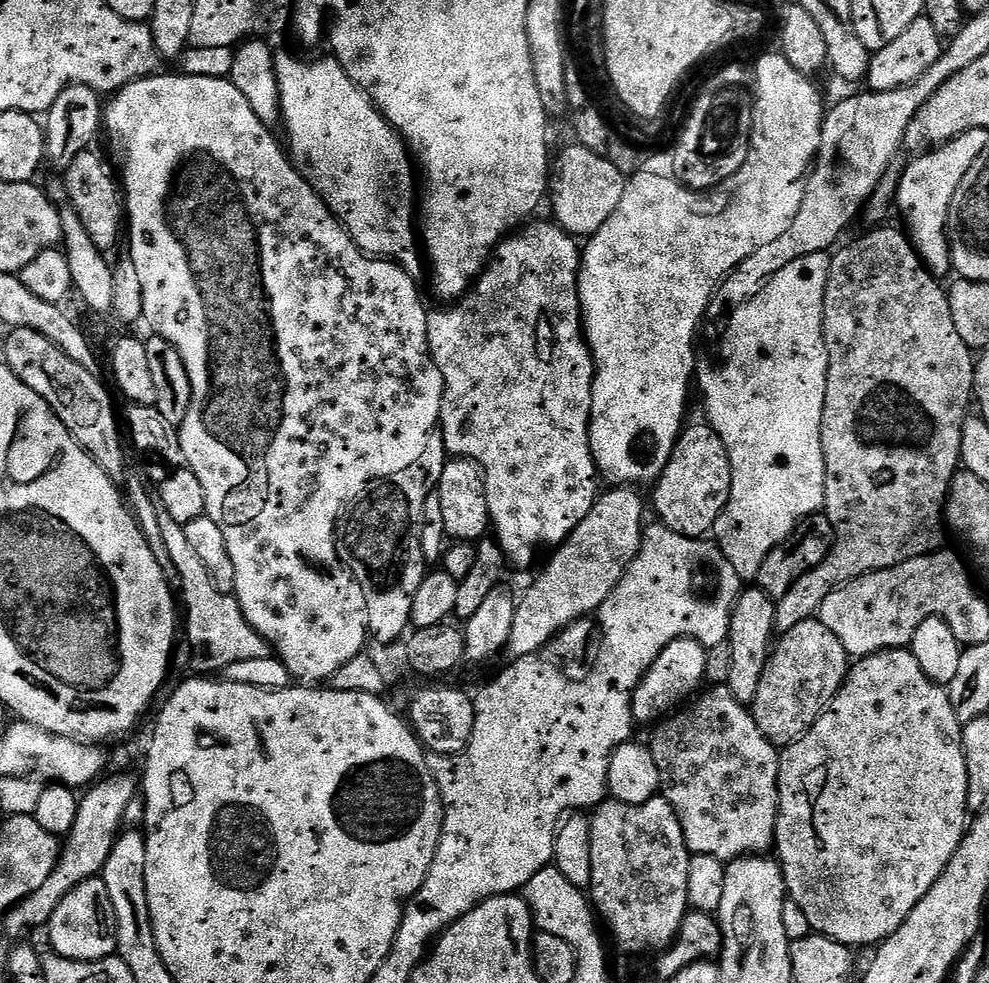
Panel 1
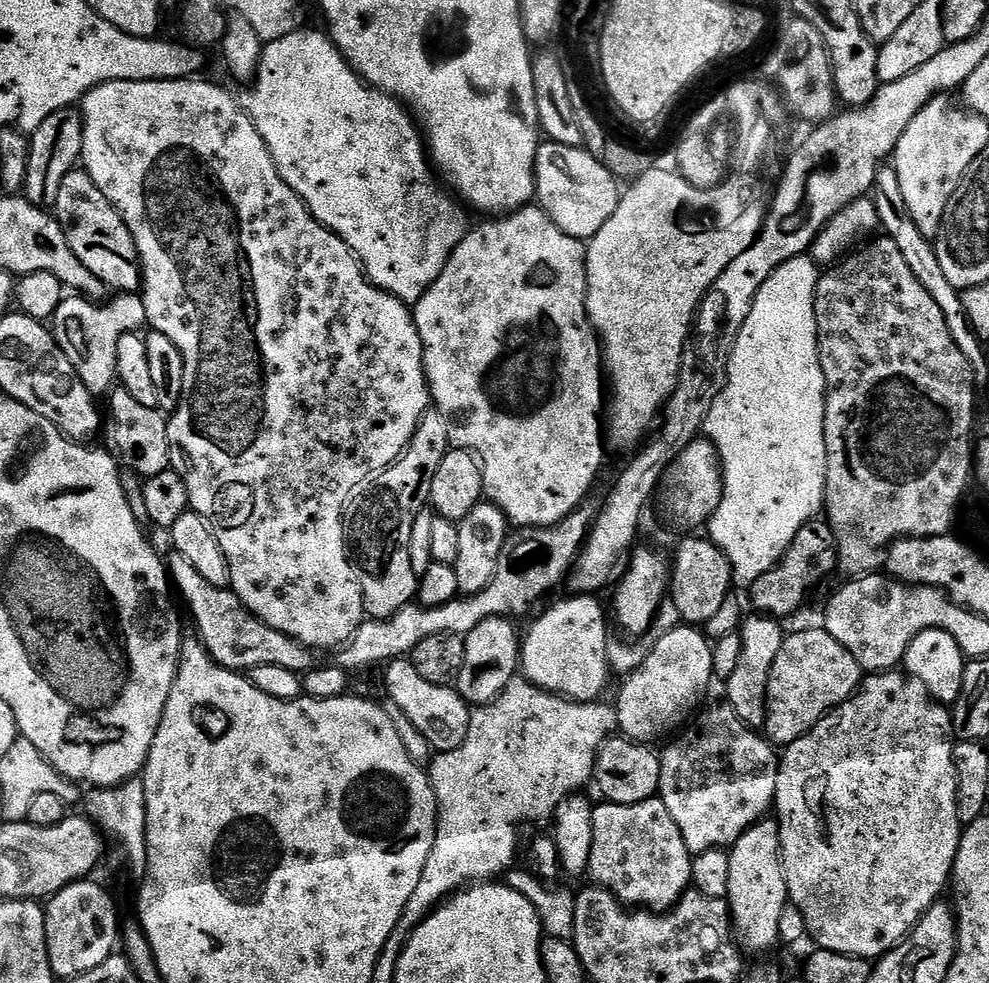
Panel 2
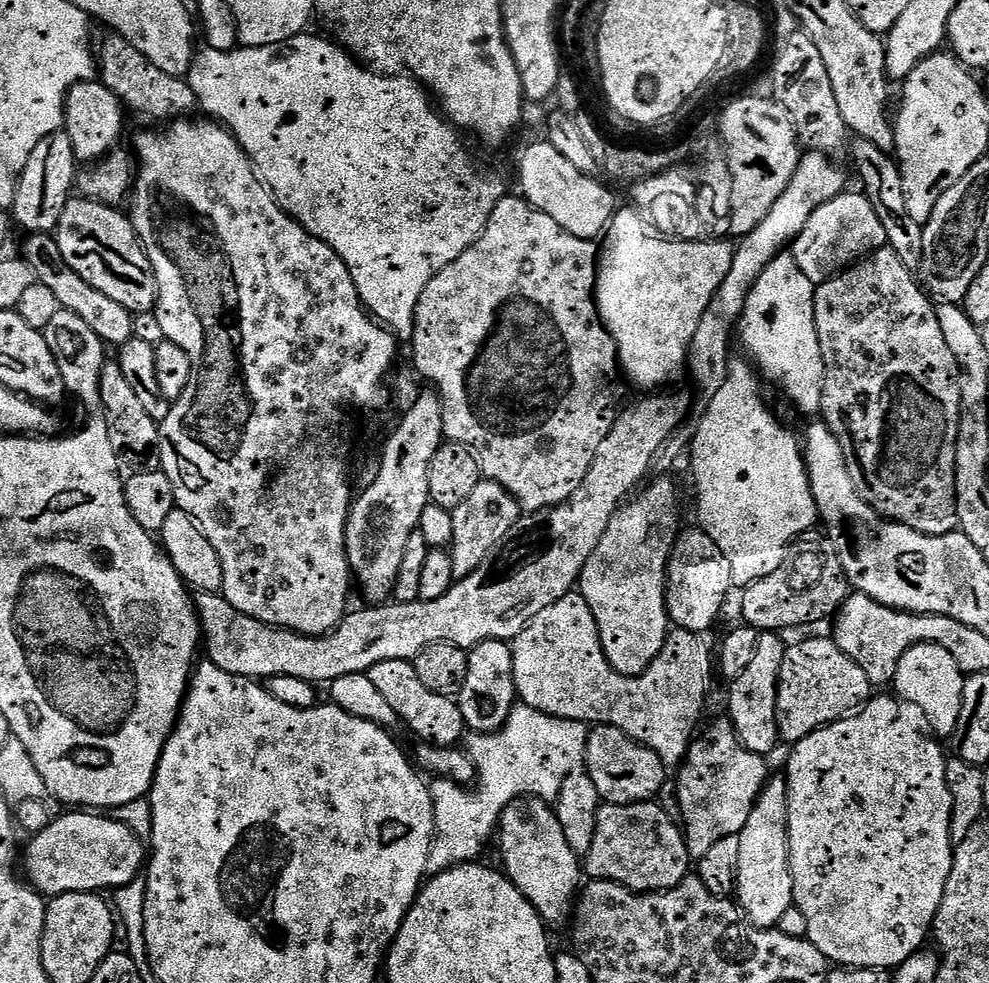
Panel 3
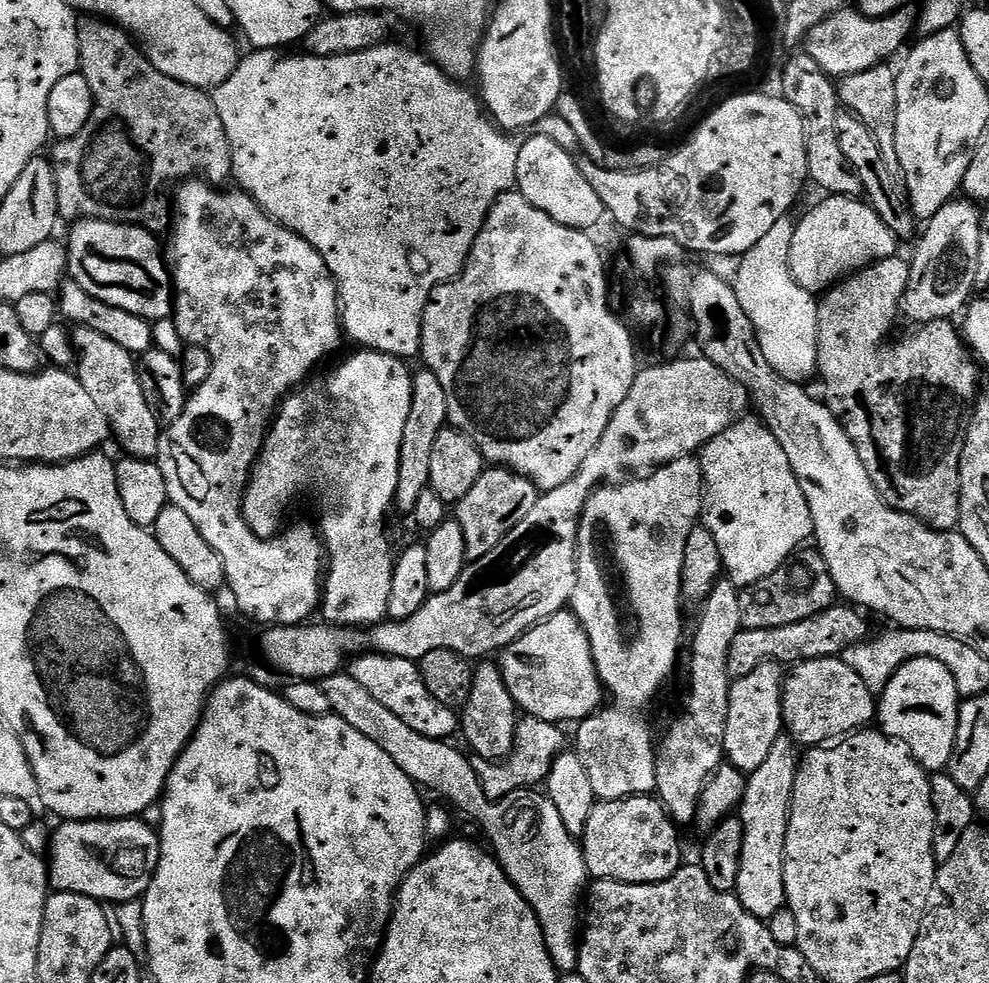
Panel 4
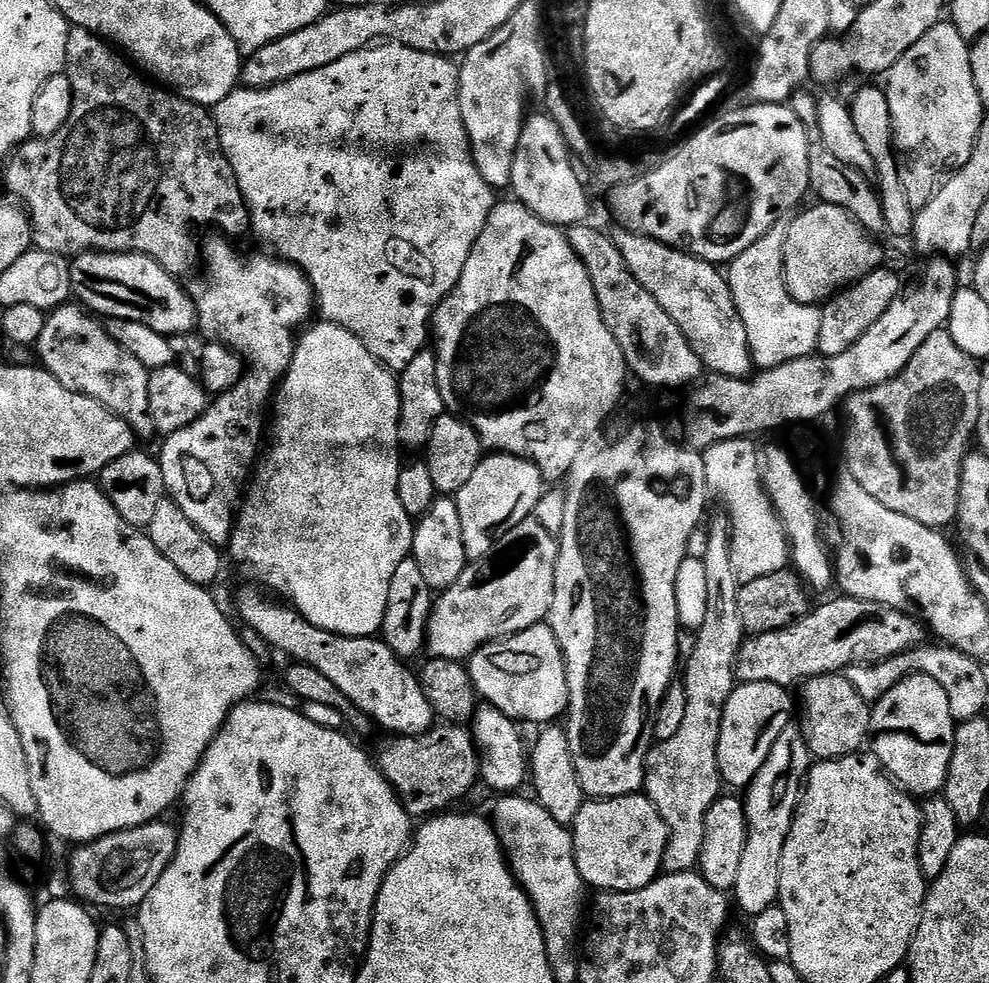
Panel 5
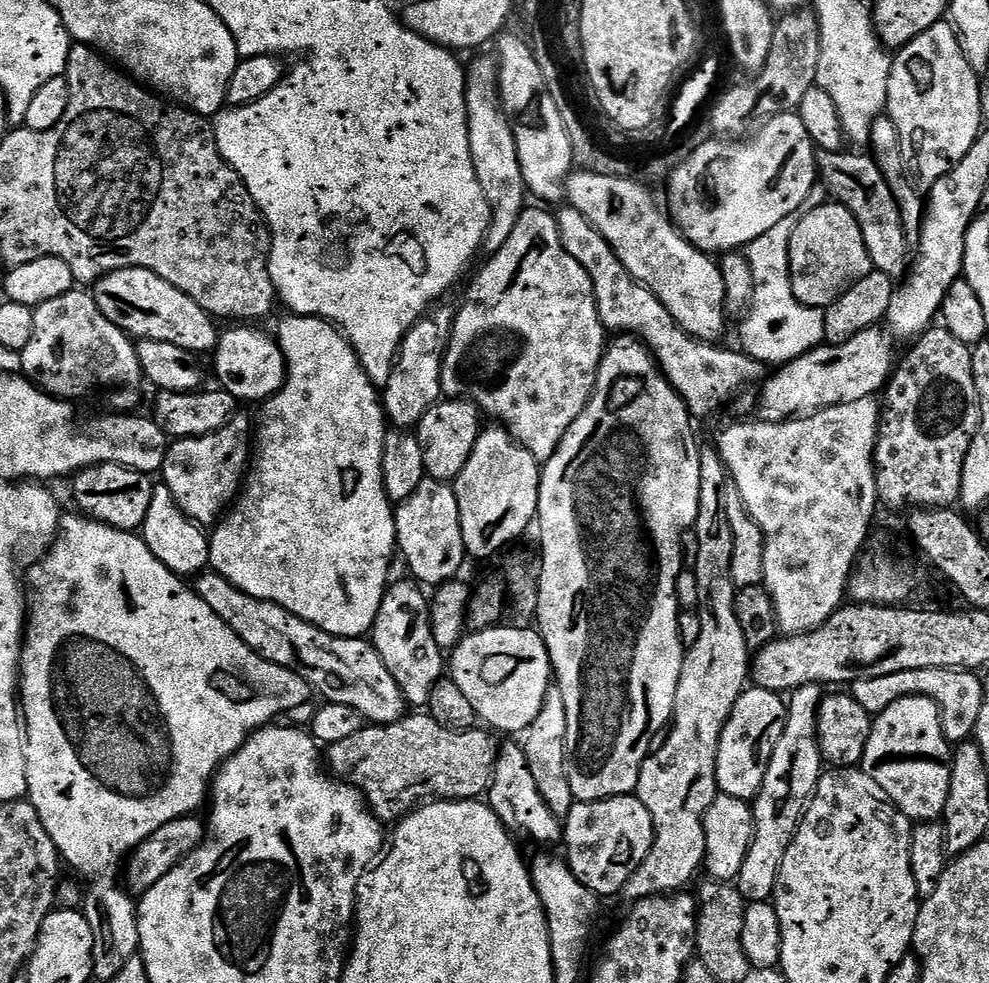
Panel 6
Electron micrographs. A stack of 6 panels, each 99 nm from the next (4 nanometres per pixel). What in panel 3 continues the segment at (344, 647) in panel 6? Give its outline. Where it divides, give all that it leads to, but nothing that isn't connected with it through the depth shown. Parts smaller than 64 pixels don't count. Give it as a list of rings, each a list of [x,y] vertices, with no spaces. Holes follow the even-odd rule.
[[[409,661],[378,662],[378,666],[374,666],[367,673],[370,682],[374,682],[374,687],[386,697],[387,704],[393,708],[397,721],[401,725],[405,724],[414,735],[420,736],[416,738],[423,743],[437,748],[450,748],[465,739],[466,729],[459,703],[453,697],[434,694],[434,690],[422,686]]]

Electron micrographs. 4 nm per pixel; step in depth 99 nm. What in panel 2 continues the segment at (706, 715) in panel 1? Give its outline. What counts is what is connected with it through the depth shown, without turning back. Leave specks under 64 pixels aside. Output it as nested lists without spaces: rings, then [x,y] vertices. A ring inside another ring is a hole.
[[[721,702],[713,708],[707,708],[705,707],[675,739],[668,742],[673,744],[666,745],[664,752],[659,753],[658,798],[666,806],[666,810],[670,810],[670,818],[674,818],[678,830],[682,830],[682,842],[686,842],[689,852],[693,854],[711,848],[731,849],[738,842],[738,838],[742,838],[742,834],[750,830],[750,826],[765,819],[773,811],[776,802],[780,769],[777,749],[757,729],[748,728],[746,722],[738,718],[731,704]]]

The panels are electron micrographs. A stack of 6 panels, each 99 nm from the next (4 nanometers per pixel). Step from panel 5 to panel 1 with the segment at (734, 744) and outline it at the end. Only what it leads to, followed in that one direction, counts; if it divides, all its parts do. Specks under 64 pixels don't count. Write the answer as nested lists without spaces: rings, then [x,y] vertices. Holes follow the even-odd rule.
[[[748,586],[741,591],[732,608],[732,621],[728,627],[727,644],[732,647],[732,669],[727,687],[745,706],[751,705],[758,694],[758,682],[768,665],[768,657],[774,647],[776,632],[776,601],[767,596],[759,586]]]

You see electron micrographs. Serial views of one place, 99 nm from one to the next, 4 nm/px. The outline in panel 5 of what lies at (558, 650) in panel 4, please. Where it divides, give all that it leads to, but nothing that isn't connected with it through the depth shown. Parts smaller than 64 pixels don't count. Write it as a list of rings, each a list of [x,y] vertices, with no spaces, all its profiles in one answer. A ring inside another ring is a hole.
[[[547,622],[482,646],[472,656],[470,671],[477,697],[512,720],[529,720],[532,724],[548,726],[567,713],[568,683],[564,655],[554,630]]]

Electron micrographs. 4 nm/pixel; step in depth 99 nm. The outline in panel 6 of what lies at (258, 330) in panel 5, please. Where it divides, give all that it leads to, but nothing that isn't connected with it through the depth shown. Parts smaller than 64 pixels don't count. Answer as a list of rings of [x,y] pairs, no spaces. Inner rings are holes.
[[[237,414],[222,430],[189,440],[176,440],[168,449],[168,457],[162,469],[162,482],[170,494],[174,494],[185,514],[201,526],[212,526],[237,499],[246,480],[249,460],[250,420],[248,424],[243,414]]]

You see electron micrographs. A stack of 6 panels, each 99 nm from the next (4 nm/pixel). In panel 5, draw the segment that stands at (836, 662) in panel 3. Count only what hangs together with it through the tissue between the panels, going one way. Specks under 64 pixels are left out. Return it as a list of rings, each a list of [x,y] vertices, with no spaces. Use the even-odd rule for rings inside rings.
[[[831,672],[818,678],[810,678],[802,685],[802,692],[804,692],[804,720],[802,719],[802,731],[804,733],[804,740],[808,744],[809,753],[811,753],[816,760],[841,760],[844,756],[854,756],[863,749],[860,748],[863,744],[865,747],[865,745],[869,743],[872,708],[870,707],[869,701],[864,700],[862,694],[858,694],[858,690],[854,690],[854,686],[850,686],[847,675]]]

